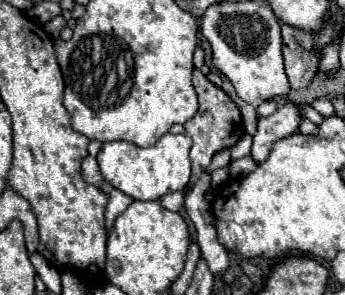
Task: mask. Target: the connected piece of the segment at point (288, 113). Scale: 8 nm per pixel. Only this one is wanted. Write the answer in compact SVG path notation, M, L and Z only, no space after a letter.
M284 104L274 114L258 120L258 130L254 134L252 158L256 162L264 162L274 146L274 142L292 136L298 132L300 122L304 120L300 108L296 104Z

